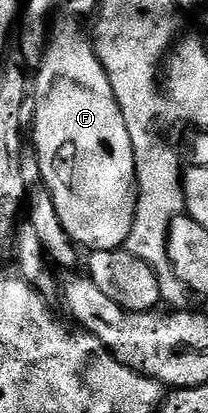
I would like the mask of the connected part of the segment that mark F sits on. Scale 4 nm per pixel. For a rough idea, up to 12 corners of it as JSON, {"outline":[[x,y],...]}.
{"outline":[[52,22],[31,109],[41,181],[85,251],[122,248],[135,151],[111,79]]}

